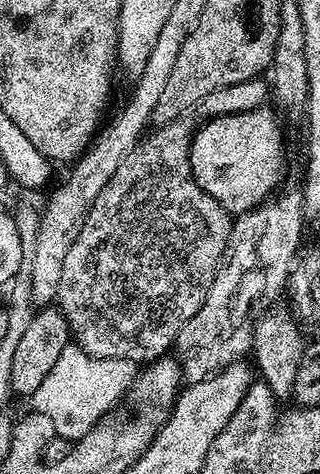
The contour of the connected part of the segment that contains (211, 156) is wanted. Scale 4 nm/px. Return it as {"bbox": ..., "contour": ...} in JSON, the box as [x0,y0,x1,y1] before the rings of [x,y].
{"bbox":[191,105,285,217],"contour":[[[262,105],[257,107],[254,111],[240,111],[234,115],[214,115],[205,123],[202,127],[198,126],[193,132],[193,144],[191,145],[191,173],[193,174],[193,180],[199,185],[199,189],[205,195],[211,196],[215,201],[219,201],[219,205],[224,211],[229,212],[230,216],[236,217],[245,214],[253,207],[260,207],[266,199],[270,198],[274,194],[277,182],[281,179],[281,166],[285,163],[285,139],[281,136],[281,123],[277,120],[278,112],[274,110],[272,106]]]}

